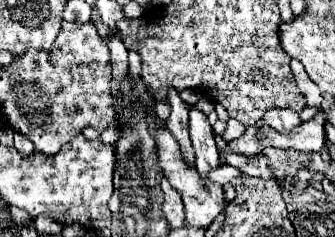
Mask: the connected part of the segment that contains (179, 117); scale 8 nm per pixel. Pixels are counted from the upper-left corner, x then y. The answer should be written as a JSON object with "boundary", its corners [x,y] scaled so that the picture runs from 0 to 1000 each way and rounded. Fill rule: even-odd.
{"boundary":[[[501,371],[501,430],[513,447],[513,481],[507,498],[496,506],[501,523],[501,549],[519,565],[519,582],[537,599],[537,624],[543,624],[543,650],[555,667],[561,692],[573,692],[573,667],[579,667],[579,624],[573,624],[573,599],[567,599],[567,574],[561,574],[561,439],[537,422],[525,371]]]}

